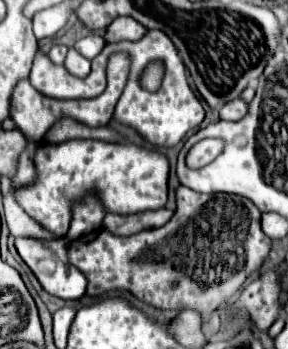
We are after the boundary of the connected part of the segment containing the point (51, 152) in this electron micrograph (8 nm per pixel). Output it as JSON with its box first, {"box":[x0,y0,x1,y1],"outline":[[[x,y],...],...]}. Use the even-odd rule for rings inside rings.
{"box":[16,140,168,236],"outline":[[[70,140],[64,144],[42,142],[34,154],[34,168],[36,168],[34,180],[16,192],[16,202],[28,216],[32,216],[38,224],[42,224],[44,228],[58,236],[66,236],[74,206],[82,202],[88,194],[94,194],[102,202],[104,210],[114,214],[158,210],[166,204],[168,198],[168,158],[162,152],[148,150],[136,144],[110,144],[102,140]]]}

